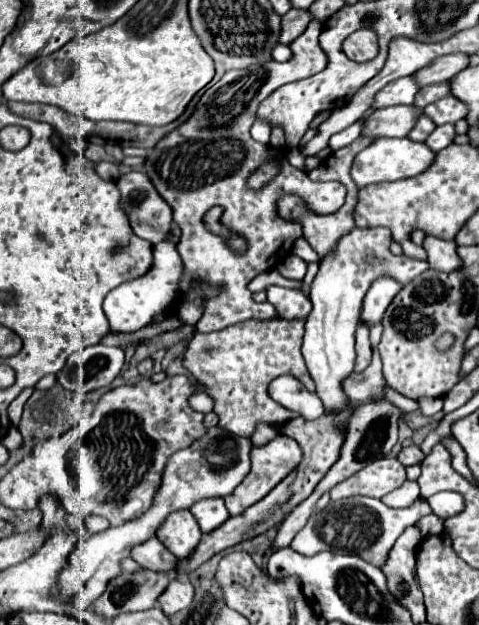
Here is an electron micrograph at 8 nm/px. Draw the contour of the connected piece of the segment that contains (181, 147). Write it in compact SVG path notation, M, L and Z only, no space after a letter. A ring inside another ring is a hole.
M311 21L307 31L303 35L299 35L299 39L295 39L291 43L293 47L293 59L287 61L287 63L275 63L275 61L269 61L269 63L263 63L263 65L255 65L255 67L247 67L247 69L241 69L241 71L229 71L227 75L223 75L221 81L213 83L207 93L201 97L199 105L197 105L197 111L191 115L191 119L177 127L175 131L171 131L167 137L163 137L159 141L159 145L155 145L149 155L147 155L147 163L143 165L143 171L149 175L149 179L153 181L153 185L157 187L157 191L161 193L161 197L173 207L173 221L179 225L181 229L181 239L179 239L179 255L183 255L183 263L187 263L187 279L183 279L183 287L179 289L181 291L181 297L179 301L185 297L187 289L189 289L189 283L193 279L201 279L203 283L209 283L209 285L223 285L225 291L213 299L209 299L205 303L205 313L203 317L199 319L197 323L197 331L199 333L213 333L213 331L221 331L229 325L235 325L235 323L241 323L241 321L247 321L247 319L273 319L277 317L277 311L271 303L255 303L253 297L251 297L251 291L247 289L249 281L271 269L271 257L273 257L273 267L285 259L289 253L291 253L291 247L295 243L295 239L301 237L301 227L299 223L287 223L285 219L281 219L277 215L277 199L285 193L295 193L295 195L301 195L305 199L305 203L309 203L311 207L315 207L317 213L335 213L343 203L345 203L345 187L341 183L317 183L317 181L311 181L307 177L307 173L295 169L289 165L287 161L287 147L283 149L275 149L275 147L269 147L269 145L263 145L263 143L257 143L251 135L249 135L249 129L251 129L251 123L255 121L255 113L257 113L257 105L269 97L277 87L285 85L285 83L291 83L291 81L299 81L303 77L309 77L309 75L315 75L319 73L325 65L327 65L327 55L323 53L321 45L319 45L319 33L321 33L321 23L319 21ZM265 161L277 161L279 163L279 173L271 179L269 185L263 185L259 191L255 189L249 189L247 187L247 179L249 175L261 167ZM213 205L219 205L225 209L223 213L223 223L233 229L235 233L243 235L249 243L249 249L241 255L233 253L227 245L223 245L223 237L219 235L213 235L211 231L205 229L203 225L203 215L213 207Z

